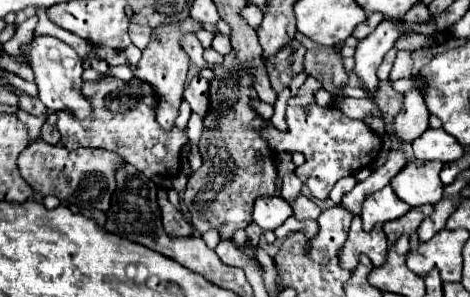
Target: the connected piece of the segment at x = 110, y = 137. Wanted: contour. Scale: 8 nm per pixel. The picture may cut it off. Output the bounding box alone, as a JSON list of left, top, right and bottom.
[56,76,188,178]

